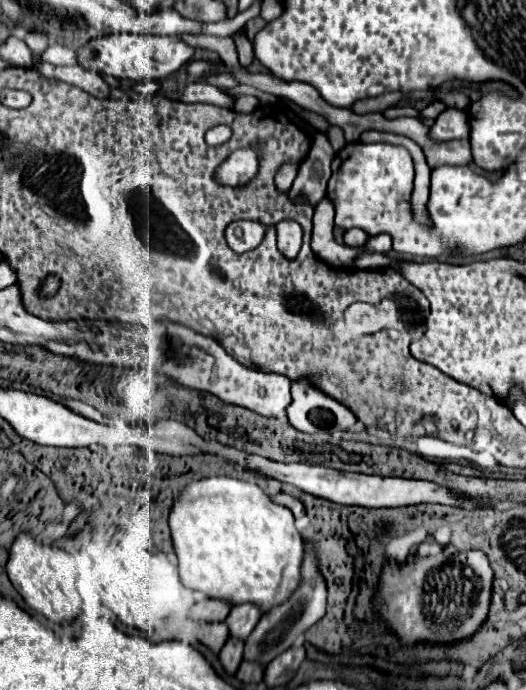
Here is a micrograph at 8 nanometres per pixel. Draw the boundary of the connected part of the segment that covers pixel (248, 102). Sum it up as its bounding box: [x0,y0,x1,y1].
[234,95,258,113]

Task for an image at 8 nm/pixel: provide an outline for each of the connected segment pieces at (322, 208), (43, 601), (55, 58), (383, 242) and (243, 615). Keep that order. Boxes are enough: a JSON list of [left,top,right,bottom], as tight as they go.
[[312,197,362,267],[6,531,82,623],[41,44,76,65],[364,233,392,253],[226,603,262,639]]

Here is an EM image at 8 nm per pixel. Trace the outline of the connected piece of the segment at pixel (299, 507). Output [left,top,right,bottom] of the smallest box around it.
[274,493,306,519]

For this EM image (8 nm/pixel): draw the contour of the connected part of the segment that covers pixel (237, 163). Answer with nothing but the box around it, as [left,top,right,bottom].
[216,149,258,185]

